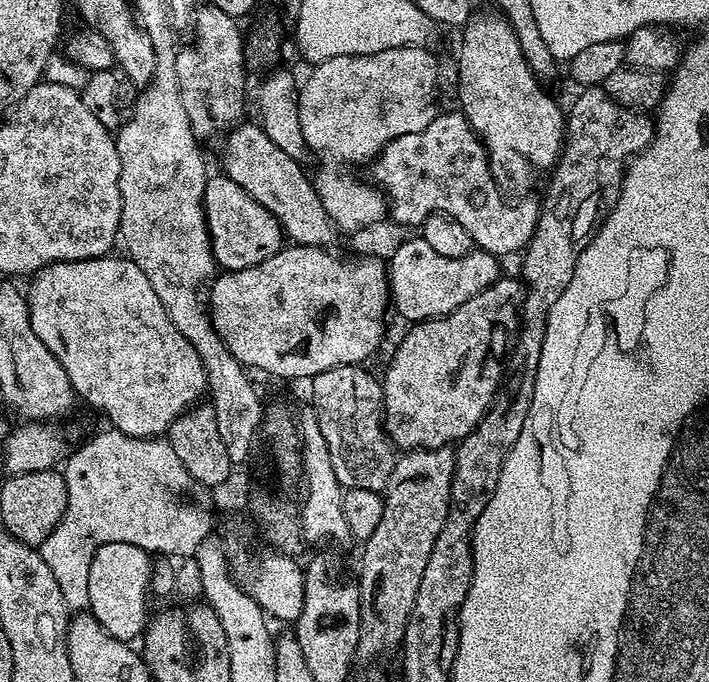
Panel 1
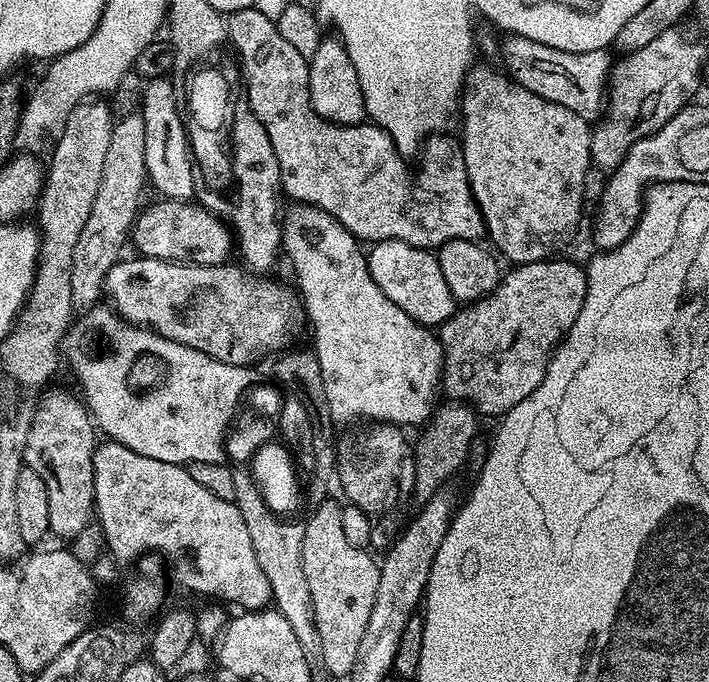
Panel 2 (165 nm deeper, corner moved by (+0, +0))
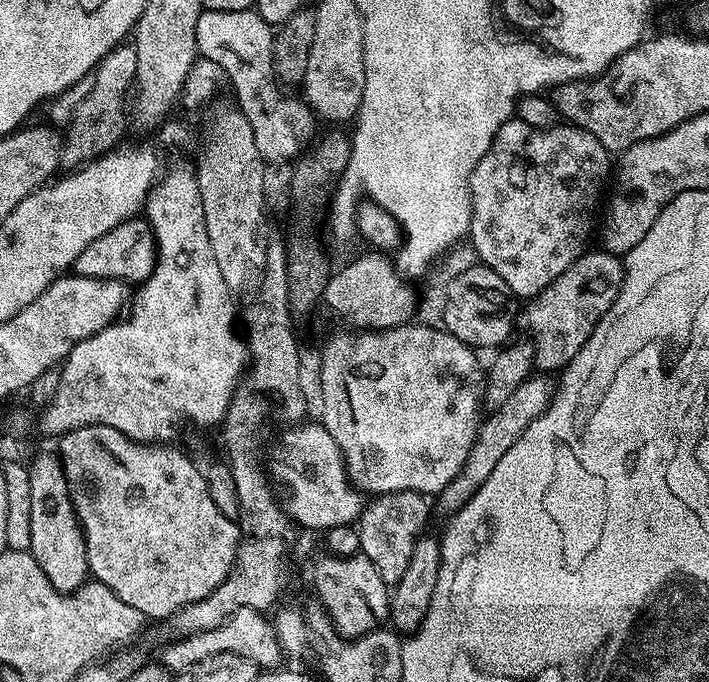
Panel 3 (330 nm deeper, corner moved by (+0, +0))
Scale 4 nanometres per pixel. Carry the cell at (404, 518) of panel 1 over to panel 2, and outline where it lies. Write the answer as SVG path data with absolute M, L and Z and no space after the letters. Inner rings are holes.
M448 403L452 404L446 405L445 408L440 406L435 409L434 417L423 429L423 432L425 431L424 437L421 438L419 443L416 442L414 446L414 455L416 457L416 490L414 496L420 502L428 501L436 492L441 491L447 485L444 483L467 462L468 451L472 448L472 439L476 436L477 413L467 403Z

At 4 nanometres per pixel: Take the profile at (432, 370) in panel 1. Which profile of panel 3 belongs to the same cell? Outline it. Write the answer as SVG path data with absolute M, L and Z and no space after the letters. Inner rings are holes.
M603 250L585 251L550 286L537 296L531 297L522 308L522 324L528 331L527 339L532 345L532 358L541 373L559 373L582 350L590 338L594 326L608 313L618 298L620 283L624 280L621 257Z

